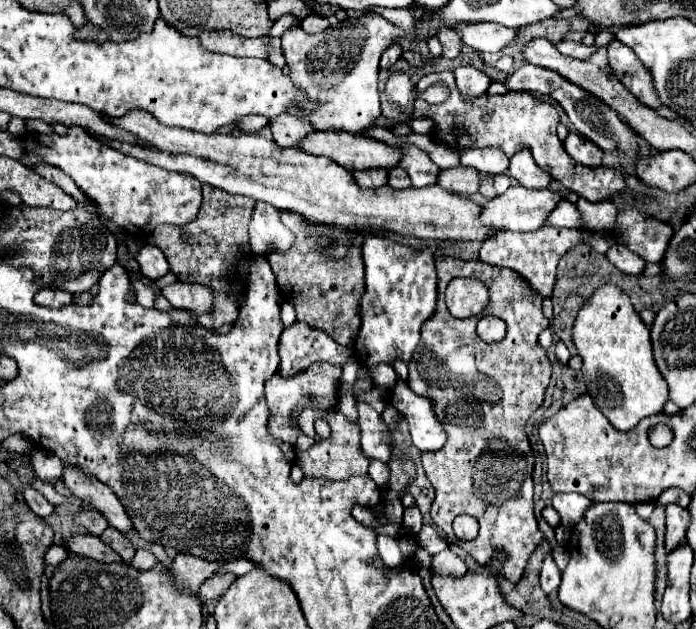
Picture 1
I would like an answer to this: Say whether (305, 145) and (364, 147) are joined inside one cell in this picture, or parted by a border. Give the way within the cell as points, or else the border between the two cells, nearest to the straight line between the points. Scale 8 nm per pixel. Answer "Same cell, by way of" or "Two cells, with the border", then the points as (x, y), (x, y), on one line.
Same cell, by way of (335, 150)

